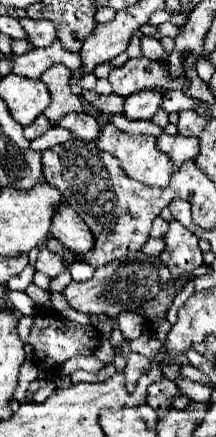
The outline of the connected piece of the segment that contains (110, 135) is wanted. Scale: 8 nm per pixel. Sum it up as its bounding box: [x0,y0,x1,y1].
[97,123,173,187]

